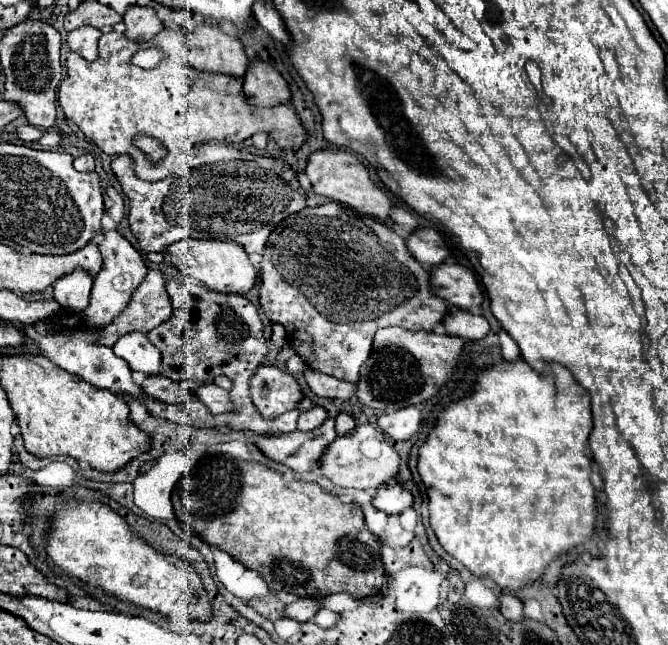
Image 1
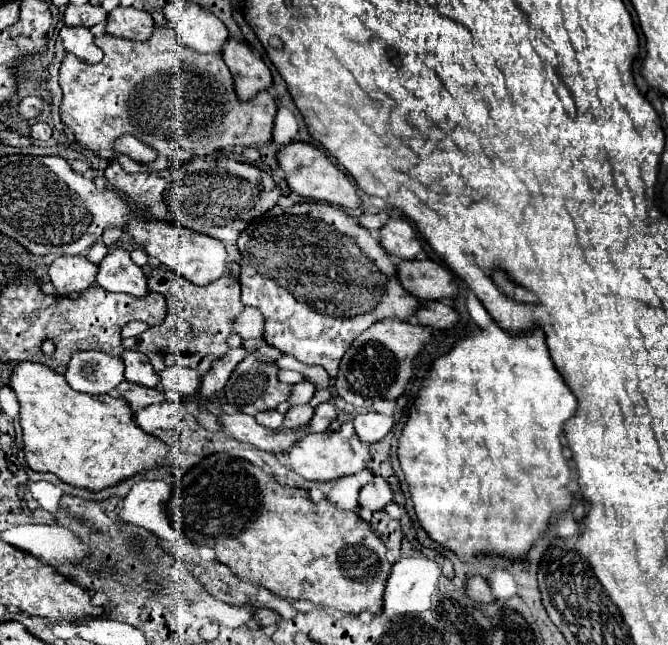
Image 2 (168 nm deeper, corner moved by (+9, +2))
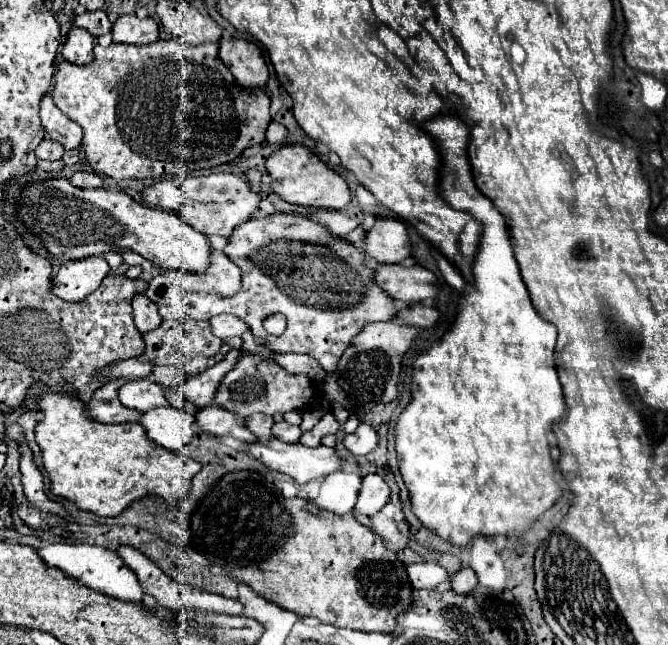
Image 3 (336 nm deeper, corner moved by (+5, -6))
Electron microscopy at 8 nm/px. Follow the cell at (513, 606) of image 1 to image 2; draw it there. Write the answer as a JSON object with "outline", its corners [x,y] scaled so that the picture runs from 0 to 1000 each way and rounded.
{"outline":[[[708,893],[708,896],[702,899],[699,921],[702,921],[702,927],[708,927],[711,933],[723,933],[723,936],[741,933],[741,924],[735,921],[735,912],[732,912],[732,905],[729,905],[729,899],[726,899],[723,893]]]}

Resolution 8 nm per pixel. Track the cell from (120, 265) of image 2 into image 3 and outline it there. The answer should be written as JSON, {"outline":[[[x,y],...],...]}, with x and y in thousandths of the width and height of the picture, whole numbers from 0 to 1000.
{"outline":[[[205,456],[199,465],[199,493],[202,493],[202,505],[211,518],[220,518],[232,509],[238,509],[238,502],[244,499],[235,474],[217,459],[217,456]]]}

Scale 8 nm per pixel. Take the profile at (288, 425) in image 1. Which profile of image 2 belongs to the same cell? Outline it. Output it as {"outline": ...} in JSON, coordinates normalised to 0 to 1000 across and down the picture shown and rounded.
{"outline":[[[400,636],[400,639],[388,639],[385,645],[385,654],[397,664],[409,664],[415,667],[418,660],[424,660],[424,645],[415,639],[415,636]]]}

